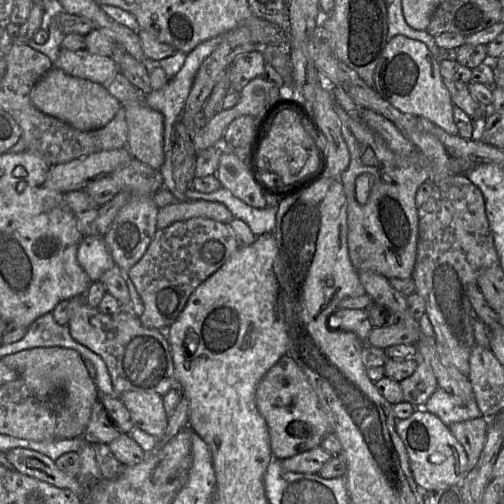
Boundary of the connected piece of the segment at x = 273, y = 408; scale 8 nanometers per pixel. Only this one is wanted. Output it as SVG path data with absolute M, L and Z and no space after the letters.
M288 354L281 357L261 379L255 399L258 411L268 426L275 459L282 461L319 447L323 437L331 431L308 377Z

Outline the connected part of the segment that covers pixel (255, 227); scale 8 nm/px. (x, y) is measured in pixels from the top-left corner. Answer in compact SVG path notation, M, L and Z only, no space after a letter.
M223 186L212 193L202 193L193 187L186 193L188 200L205 200L224 204L239 219L248 224L254 235L260 236L265 233L273 233L276 225L276 214L278 206L257 209L244 203L235 197Z

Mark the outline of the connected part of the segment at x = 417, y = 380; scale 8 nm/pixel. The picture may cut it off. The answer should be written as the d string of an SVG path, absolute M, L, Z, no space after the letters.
M417 360L415 372L400 382L403 402L412 404L416 409L424 408L427 400L438 389L437 379L431 366Z

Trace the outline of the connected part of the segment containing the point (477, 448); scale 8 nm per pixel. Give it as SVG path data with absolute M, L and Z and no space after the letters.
M479 417L449 425L451 433L459 441L468 457L468 470L473 470L485 446L488 428L494 418Z

